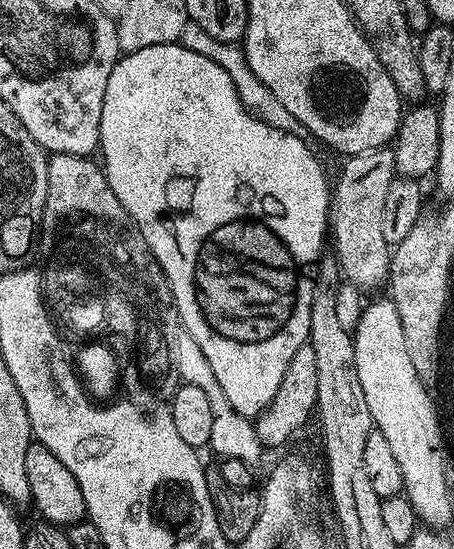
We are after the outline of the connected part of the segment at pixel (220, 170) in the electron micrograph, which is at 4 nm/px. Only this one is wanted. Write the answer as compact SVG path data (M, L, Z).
M180 42L154 44L150 48L138 48L124 54L110 72L110 80L106 84L98 147L99 153L104 153L104 176L113 189L114 196L132 218L133 227L144 231L149 252L156 258L156 264L160 266L171 286L172 300L180 314L180 324L187 337L192 337L191 345L198 347L200 355L210 364L210 372L214 372L214 380L222 384L226 400L241 417L249 420L256 420L260 413L263 415L271 407L279 386L288 376L292 357L310 338L312 301L318 293L318 285L312 279L312 265L319 260L320 253L324 250L324 234L330 226L330 178L328 182L319 160L312 155L308 144L305 139L282 132L278 128L270 128L262 120L249 114L240 103L230 76L226 76L226 72L222 72L222 68L214 64L214 60L198 56L198 52L190 52L190 48Z

